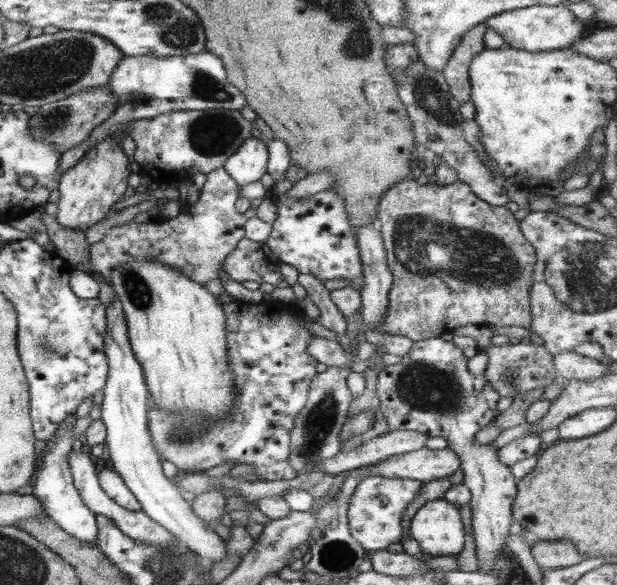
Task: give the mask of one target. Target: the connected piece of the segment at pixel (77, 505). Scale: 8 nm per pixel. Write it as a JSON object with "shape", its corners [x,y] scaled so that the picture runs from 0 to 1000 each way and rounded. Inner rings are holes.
{"shape":[[[122,706],[109,711],[92,730],[92,740],[84,749],[86,761],[63,788],[50,829],[53,844],[63,856],[70,874],[112,915],[118,915],[133,926],[156,930],[159,901],[156,880],[136,862],[125,834],[120,831],[118,810],[112,798],[112,769],[118,769],[118,732],[125,713]]]}

